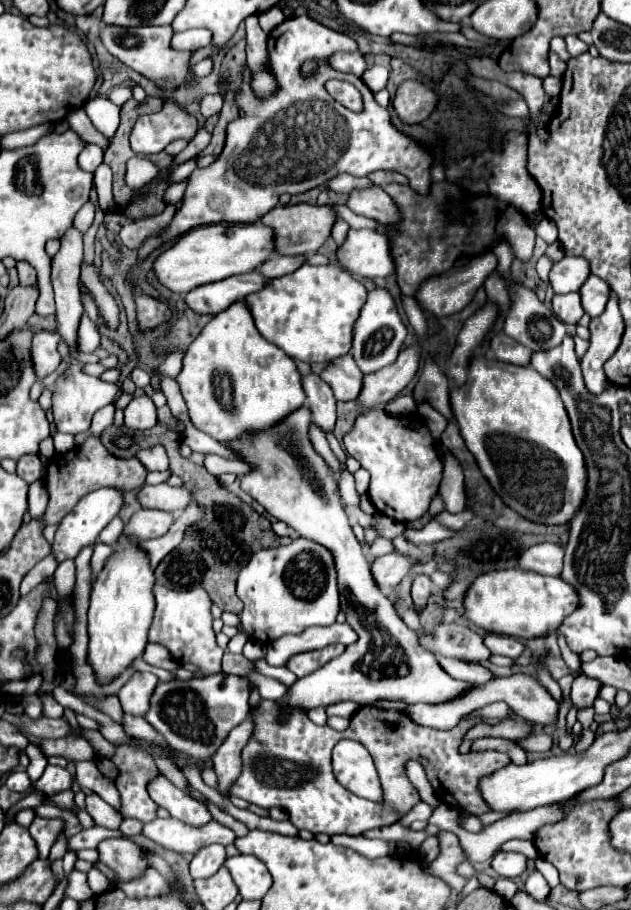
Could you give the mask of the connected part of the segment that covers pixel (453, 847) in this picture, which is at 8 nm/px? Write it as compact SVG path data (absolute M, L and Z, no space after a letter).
M440 832L440 856L434 862L422 860L420 866L425 874L436 874L444 878L458 894L462 894L462 888L466 886L466 878L456 874L458 864L464 862L460 840L452 832Z

